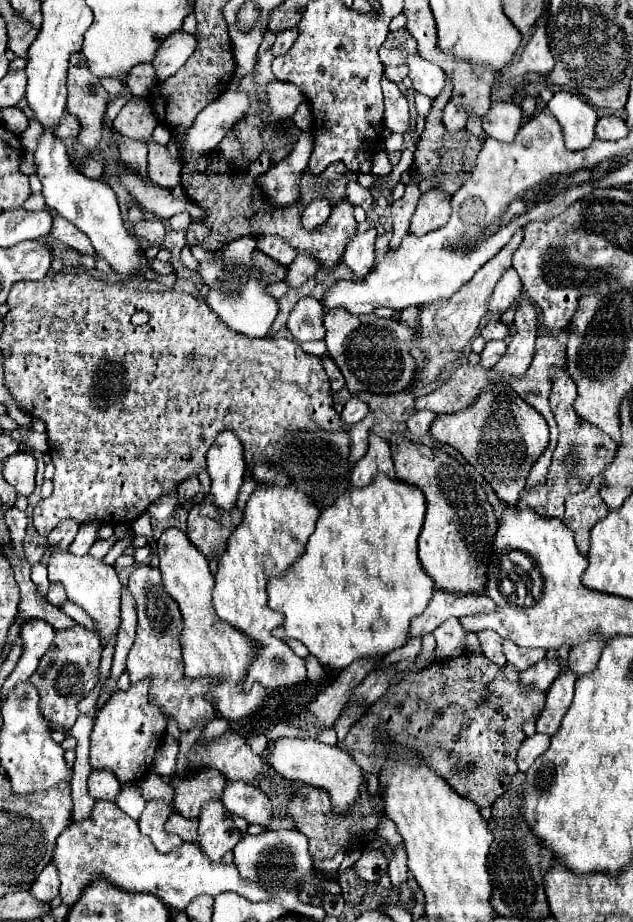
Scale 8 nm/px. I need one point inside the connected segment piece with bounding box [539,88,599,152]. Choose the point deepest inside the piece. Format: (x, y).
(577, 119)

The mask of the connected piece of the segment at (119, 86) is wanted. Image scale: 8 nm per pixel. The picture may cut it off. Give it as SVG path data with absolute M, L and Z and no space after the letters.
M101 78L101 84L103 84L103 88L105 88L109 94L113 94L113 96L119 96L119 94L125 92L125 84L119 82L119 80L115 80L115 78Z

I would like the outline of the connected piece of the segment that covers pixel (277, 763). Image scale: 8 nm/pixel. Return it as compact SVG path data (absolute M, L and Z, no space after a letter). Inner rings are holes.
M279 738L275 742L269 742L269 764L289 780L301 780L313 788L321 788L329 794L331 806L335 814L347 814L355 802L359 802L361 786L365 782L365 776L361 768L351 760L351 756L337 748L327 746L319 740L301 740L301 738Z

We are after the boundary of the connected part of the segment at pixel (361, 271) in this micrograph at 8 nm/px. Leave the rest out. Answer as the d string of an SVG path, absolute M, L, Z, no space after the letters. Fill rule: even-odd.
M367 218L365 222L357 224L355 236L347 242L343 260L355 272L357 278L367 276L367 272L371 270L371 264L375 260L375 254L373 254L375 238L377 238L375 222L371 218Z

